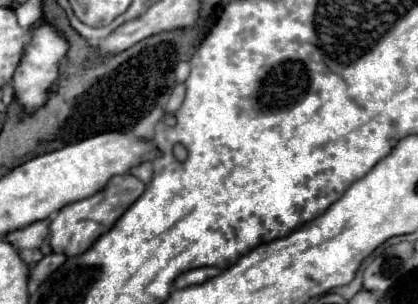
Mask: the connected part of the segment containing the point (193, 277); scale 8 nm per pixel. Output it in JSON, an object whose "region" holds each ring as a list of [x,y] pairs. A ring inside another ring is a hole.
{"region":[[[193,268],[193,270],[189,270],[189,272],[183,272],[181,276],[177,276],[177,280],[175,280],[175,288],[185,288],[185,286],[189,286],[189,284],[203,284],[205,280],[209,280],[209,278],[213,278],[213,276],[217,276],[221,272],[221,268]]]}

